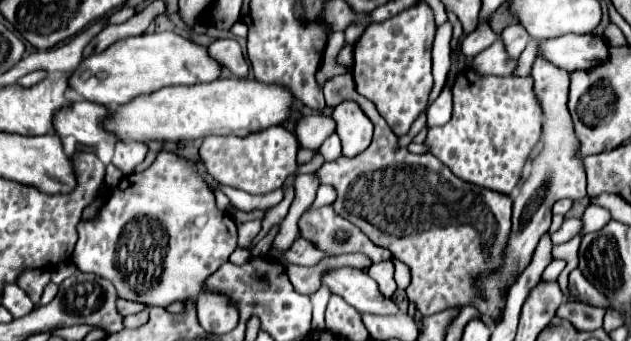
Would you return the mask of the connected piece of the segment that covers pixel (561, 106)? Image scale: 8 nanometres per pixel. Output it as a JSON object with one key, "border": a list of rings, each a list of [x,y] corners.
{"border":[[[535,59],[533,65],[533,91],[535,97],[543,109],[543,137],[541,137],[541,149],[533,159],[533,167],[529,177],[523,181],[519,195],[513,199],[513,231],[509,237],[509,245],[503,255],[503,267],[499,273],[489,275],[487,279],[479,279],[479,289],[489,301],[497,301],[503,287],[517,281],[523,265],[531,261],[531,253],[535,251],[535,245],[539,243],[539,237],[549,231],[551,225],[551,207],[555,201],[569,197],[569,199],[583,199],[587,197],[585,191],[585,169],[583,169],[583,157],[579,155],[579,139],[573,133],[573,121],[567,109],[569,99],[569,73],[565,69],[557,69],[555,65],[549,65],[549,61]]]}

